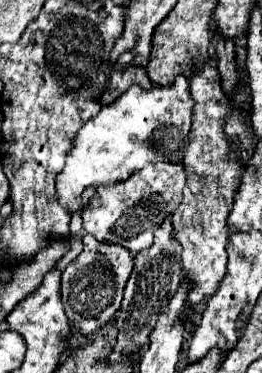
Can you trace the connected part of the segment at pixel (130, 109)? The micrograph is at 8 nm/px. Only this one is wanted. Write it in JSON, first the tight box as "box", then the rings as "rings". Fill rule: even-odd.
{"box":[55,76,193,214],"rings":[[[177,76],[175,84],[169,88],[155,86],[149,92],[129,88],[113,104],[89,118],[77,132],[73,146],[67,152],[65,166],[55,178],[57,202],[73,214],[83,208],[81,194],[87,188],[123,182],[149,162],[181,162],[189,144],[193,106],[185,76]]]}

